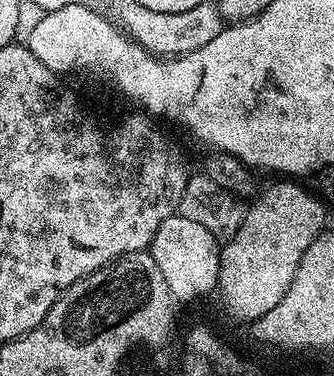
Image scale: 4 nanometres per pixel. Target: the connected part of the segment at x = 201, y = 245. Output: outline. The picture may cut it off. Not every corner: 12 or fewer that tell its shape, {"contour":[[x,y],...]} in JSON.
{"contour":[[177,212],[150,252],[173,297],[219,282],[221,249]]}

